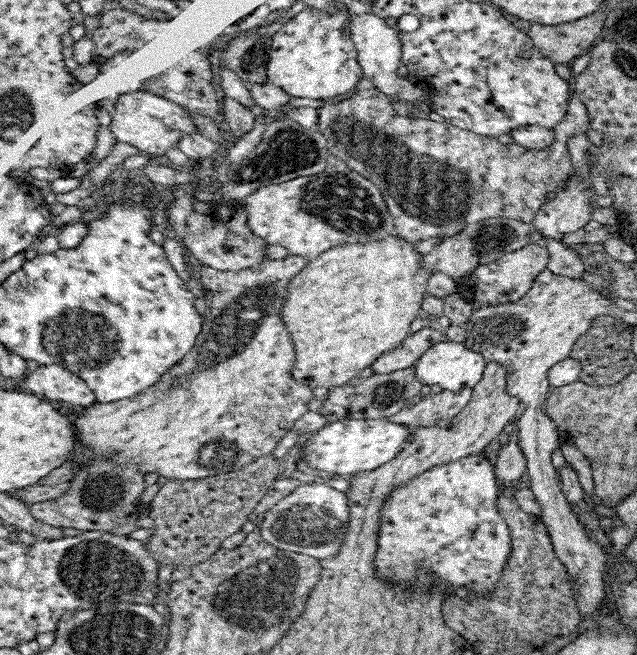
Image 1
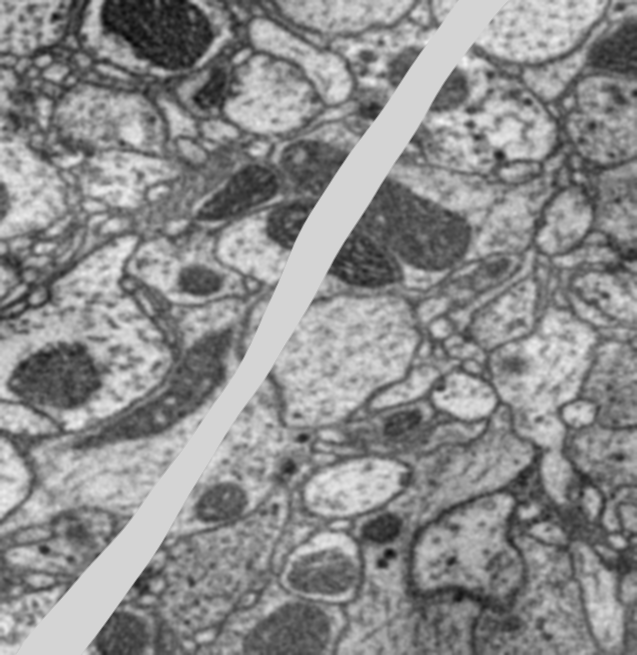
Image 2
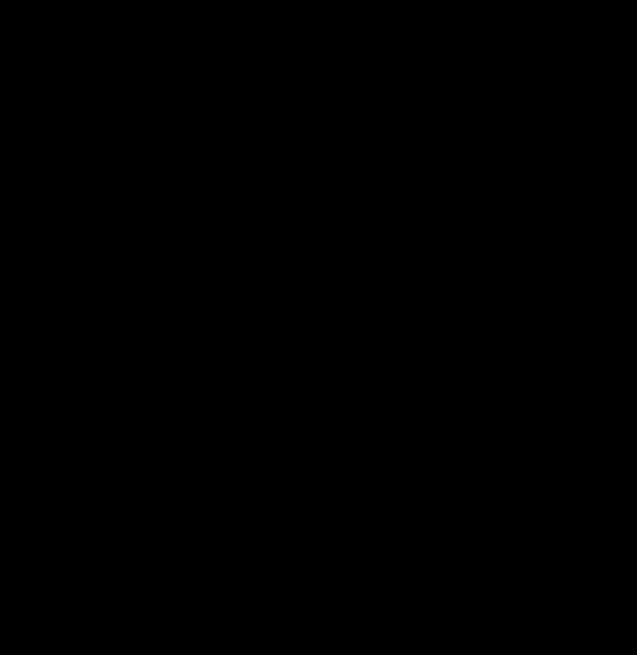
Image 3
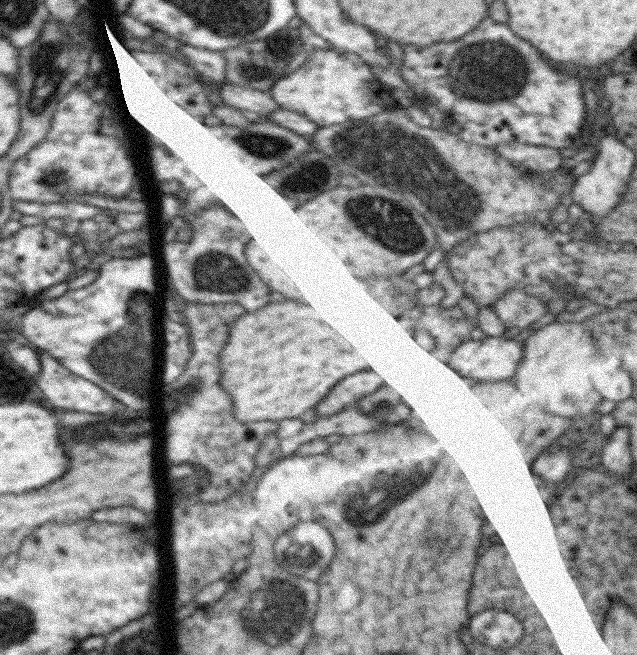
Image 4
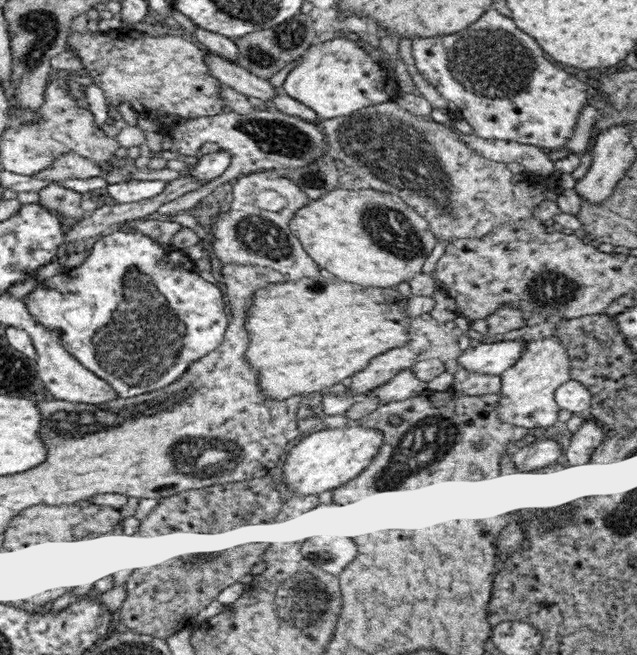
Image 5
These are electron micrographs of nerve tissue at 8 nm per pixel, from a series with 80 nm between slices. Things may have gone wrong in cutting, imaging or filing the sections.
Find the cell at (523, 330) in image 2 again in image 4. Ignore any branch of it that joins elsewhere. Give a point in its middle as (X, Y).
(517, 309)

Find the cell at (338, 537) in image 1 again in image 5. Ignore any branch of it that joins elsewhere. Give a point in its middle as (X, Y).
(330, 550)

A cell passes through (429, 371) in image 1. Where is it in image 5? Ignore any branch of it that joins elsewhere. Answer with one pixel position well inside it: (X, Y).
(492, 357)

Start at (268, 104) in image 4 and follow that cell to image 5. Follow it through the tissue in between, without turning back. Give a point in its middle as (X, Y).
(227, 74)

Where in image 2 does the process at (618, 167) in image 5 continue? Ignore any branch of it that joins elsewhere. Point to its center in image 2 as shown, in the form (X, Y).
(566, 220)

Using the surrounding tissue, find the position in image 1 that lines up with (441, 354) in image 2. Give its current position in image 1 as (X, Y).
(433, 317)

